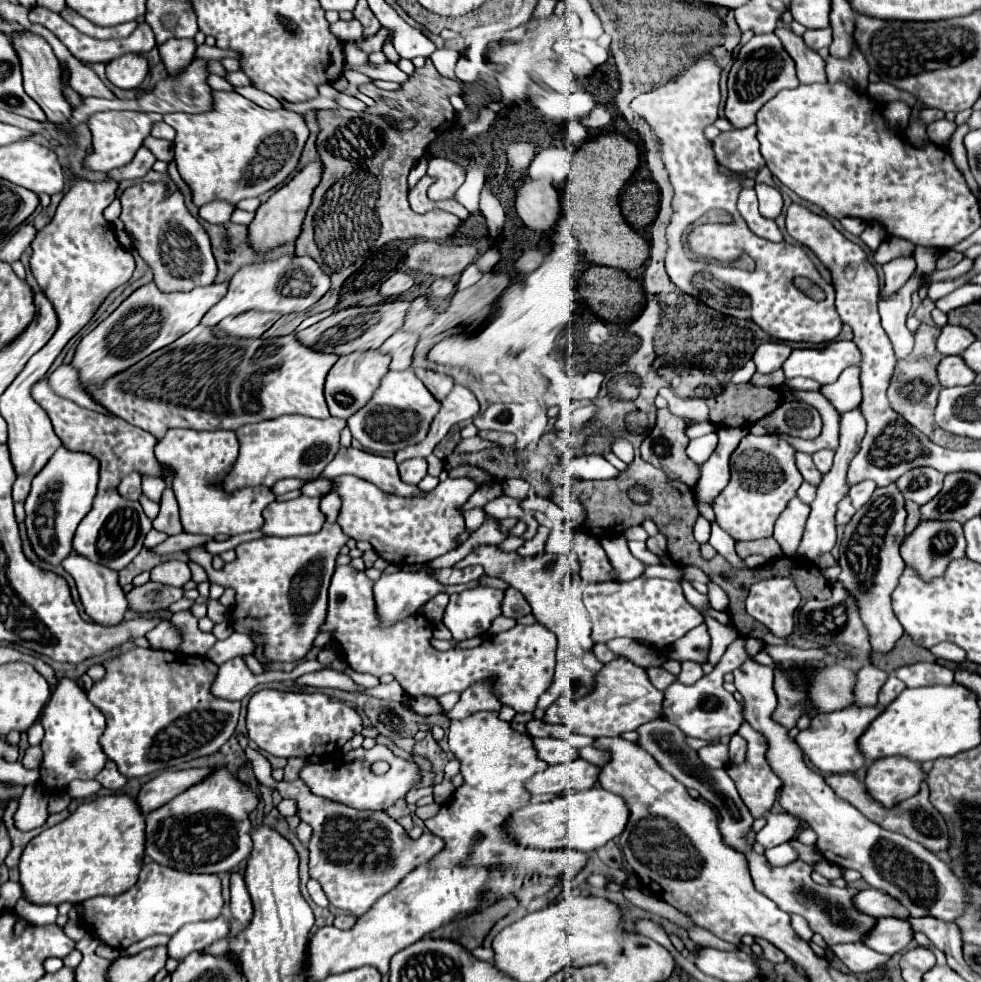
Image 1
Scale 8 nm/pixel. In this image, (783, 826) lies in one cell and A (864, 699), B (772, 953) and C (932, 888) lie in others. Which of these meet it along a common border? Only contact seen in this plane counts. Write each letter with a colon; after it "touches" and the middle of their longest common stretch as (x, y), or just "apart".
A: apart
B: apart
C: touches (794, 817)

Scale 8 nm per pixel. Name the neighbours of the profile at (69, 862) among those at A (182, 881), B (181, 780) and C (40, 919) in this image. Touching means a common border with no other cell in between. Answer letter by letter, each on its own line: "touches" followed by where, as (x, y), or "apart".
A: touches (119, 893)
B: touches (139, 807)
C: touches (38, 904)

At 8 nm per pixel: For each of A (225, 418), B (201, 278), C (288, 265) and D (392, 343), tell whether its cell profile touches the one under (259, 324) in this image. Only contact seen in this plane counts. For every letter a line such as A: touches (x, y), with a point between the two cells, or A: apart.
A: touches (241, 337)
B: apart
C: touches (250, 310)
D: apart

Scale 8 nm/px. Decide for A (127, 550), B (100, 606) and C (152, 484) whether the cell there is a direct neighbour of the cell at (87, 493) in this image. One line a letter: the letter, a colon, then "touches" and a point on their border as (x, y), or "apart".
A: touches (80, 522)
B: touches (65, 557)
C: apart

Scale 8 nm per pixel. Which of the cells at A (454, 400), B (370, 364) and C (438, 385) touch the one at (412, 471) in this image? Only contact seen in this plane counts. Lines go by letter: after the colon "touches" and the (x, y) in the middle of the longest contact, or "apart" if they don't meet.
A: touches (410, 458)
B: apart
C: apart

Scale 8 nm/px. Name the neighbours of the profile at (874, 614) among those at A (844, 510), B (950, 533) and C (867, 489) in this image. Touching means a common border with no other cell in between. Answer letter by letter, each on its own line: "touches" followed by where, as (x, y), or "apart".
A: touches (851, 517)
B: touches (900, 552)
C: touches (868, 500)

